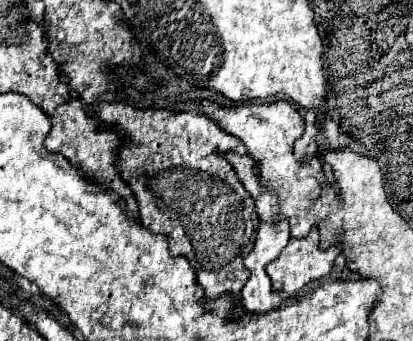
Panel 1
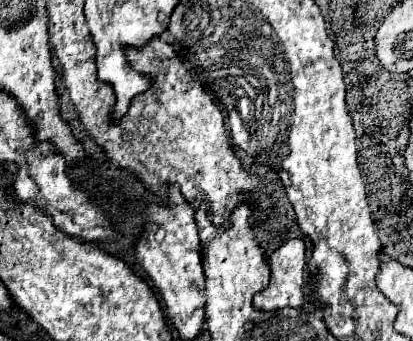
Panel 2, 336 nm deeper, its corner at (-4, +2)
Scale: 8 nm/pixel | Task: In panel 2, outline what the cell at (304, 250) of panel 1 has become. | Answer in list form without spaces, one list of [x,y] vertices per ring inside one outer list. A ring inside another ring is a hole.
[[[288,239],[284,241],[268,259],[272,275],[270,283],[264,291],[254,295],[254,307],[262,311],[274,311],[282,307],[302,307],[306,301],[306,287],[310,283],[310,271],[308,271],[308,261],[306,261],[306,245],[302,239]]]

